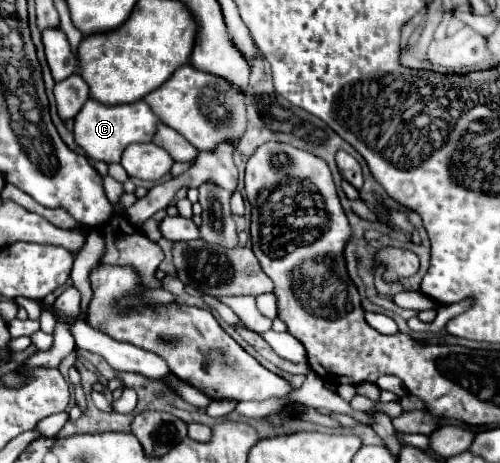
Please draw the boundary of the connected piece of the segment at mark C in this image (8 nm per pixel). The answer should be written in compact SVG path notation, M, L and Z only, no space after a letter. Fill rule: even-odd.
M88 99L82 111L74 119L74 139L90 159L104 161L104 163L120 163L116 159L122 157L122 151L130 143L152 141L158 123L160 119L152 113L148 103L142 99L134 103L124 103L124 105L102 105L94 99Z

